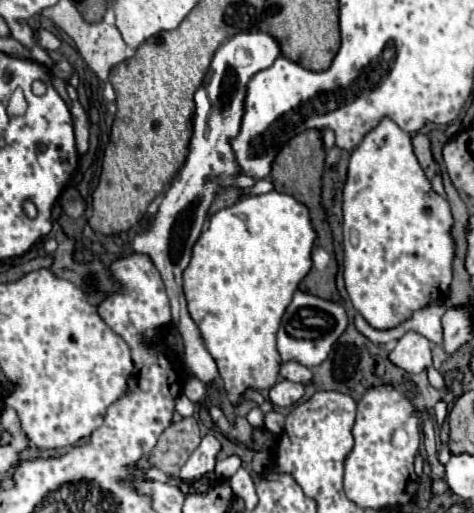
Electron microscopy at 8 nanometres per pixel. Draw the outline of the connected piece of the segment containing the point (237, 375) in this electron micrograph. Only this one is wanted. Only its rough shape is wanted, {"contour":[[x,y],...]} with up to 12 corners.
{"contour":[[242,198],[194,244],[184,294],[230,398],[278,382],[276,332],[316,230]]}

